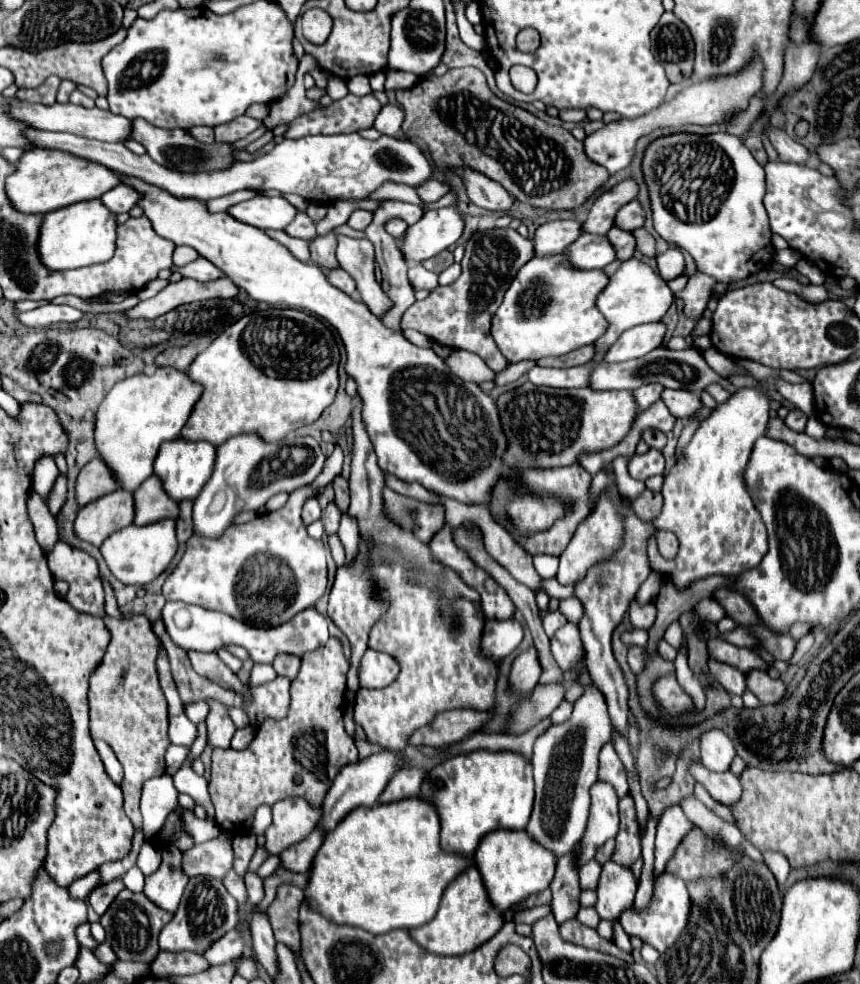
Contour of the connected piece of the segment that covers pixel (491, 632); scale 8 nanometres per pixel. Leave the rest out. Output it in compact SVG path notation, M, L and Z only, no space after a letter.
M515 618L487 620L481 634L481 654L493 662L501 662L519 646L521 638L523 630Z

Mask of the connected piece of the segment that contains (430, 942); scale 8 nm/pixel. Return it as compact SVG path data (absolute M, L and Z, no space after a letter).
M469 866L445 888L435 918L425 926L409 930L409 934L419 946L423 946L429 952L441 956L461 956L487 942L501 928L501 924L503 924L501 912L497 912L489 904L479 870L475 866Z

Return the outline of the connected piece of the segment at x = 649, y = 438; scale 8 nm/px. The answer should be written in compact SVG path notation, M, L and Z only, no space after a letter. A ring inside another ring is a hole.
M645 430L643 440L655 450L663 450L663 446L667 444L667 436L663 432L659 432L659 430Z

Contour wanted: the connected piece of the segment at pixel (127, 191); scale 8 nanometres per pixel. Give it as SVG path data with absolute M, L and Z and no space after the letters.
M119 184L119 186L111 188L107 194L103 194L99 200L101 200L107 208L111 208L113 214L121 214L121 212L129 212L129 210L137 204L139 198L141 198L141 196L139 196L133 188Z

